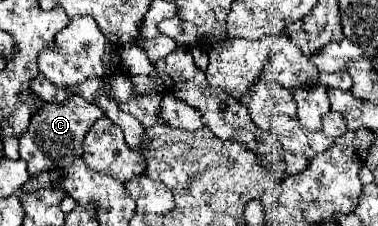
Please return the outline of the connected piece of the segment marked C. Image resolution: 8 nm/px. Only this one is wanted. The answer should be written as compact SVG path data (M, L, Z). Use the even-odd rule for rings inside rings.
M75 94L71 100L63 100L63 104L45 104L43 112L37 114L27 132L19 138L19 154L29 164L29 172L45 172L71 164L75 158L83 154L83 138L89 132L91 124L103 116L101 108L93 102L83 100L83 96Z

